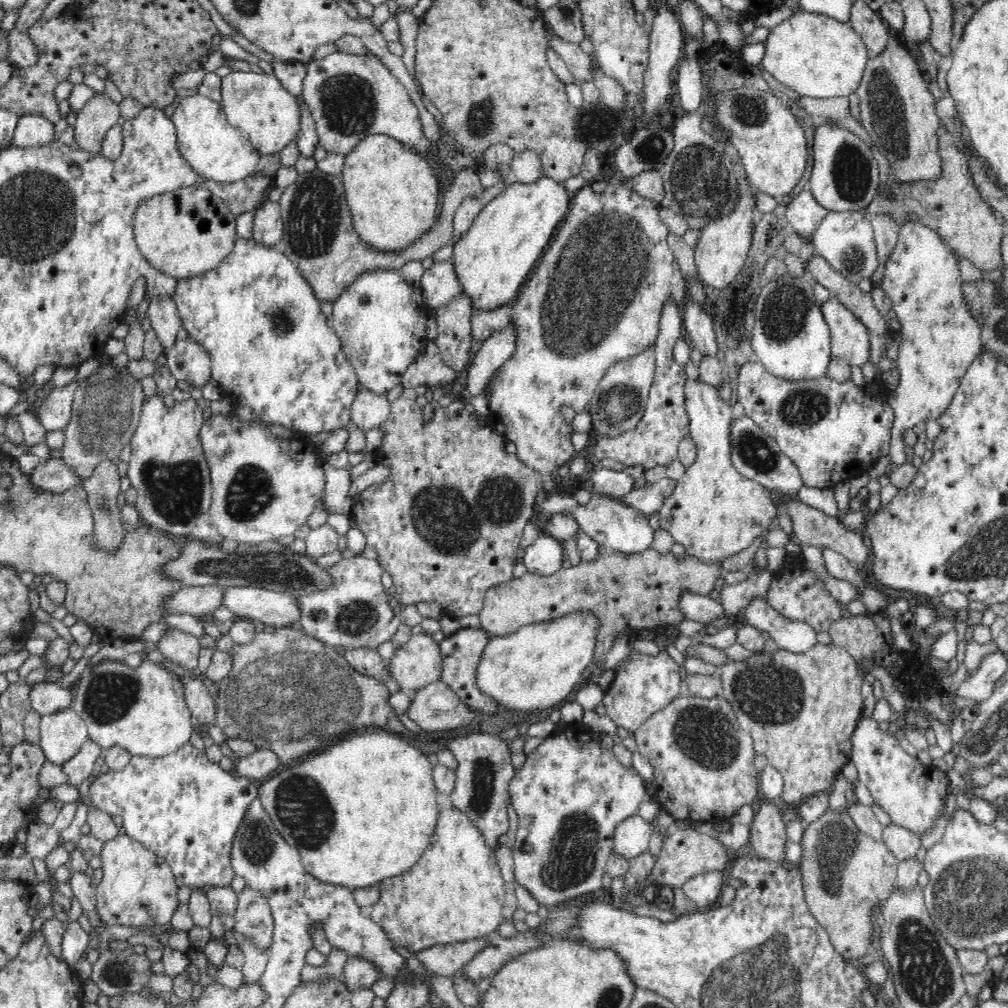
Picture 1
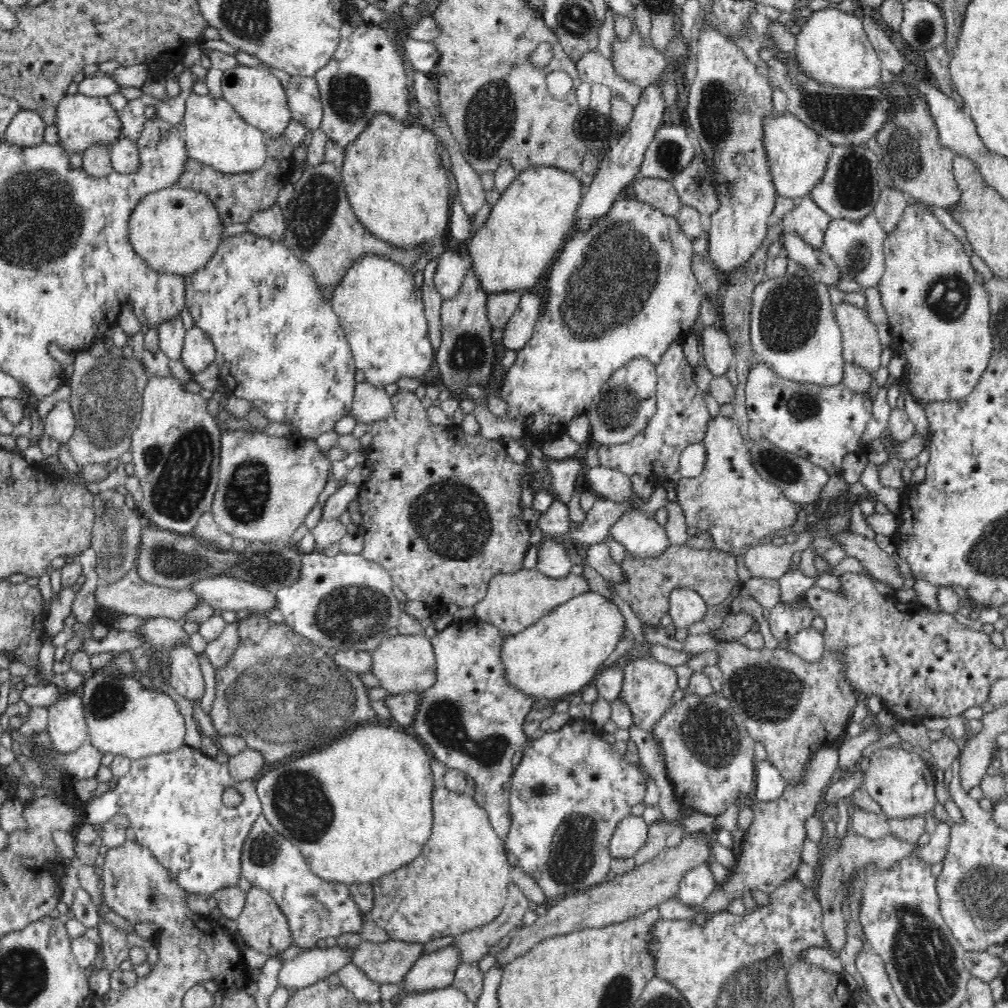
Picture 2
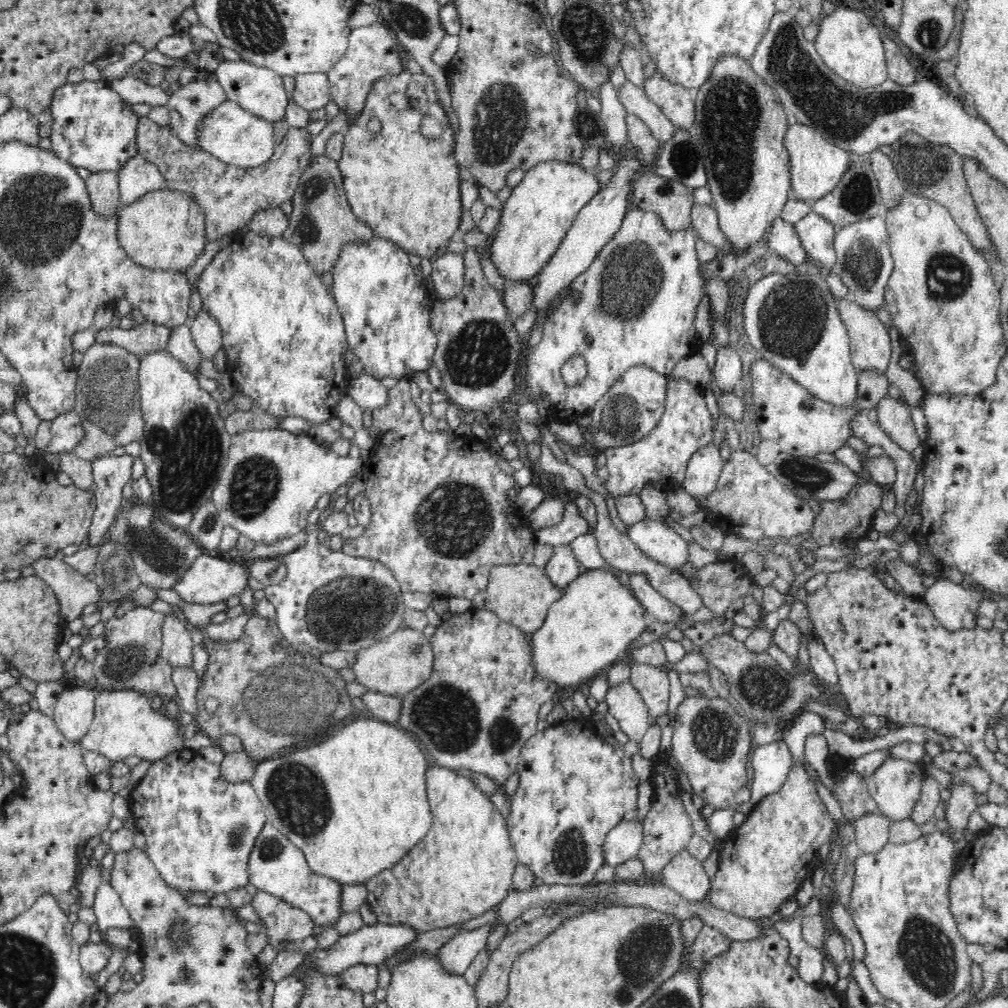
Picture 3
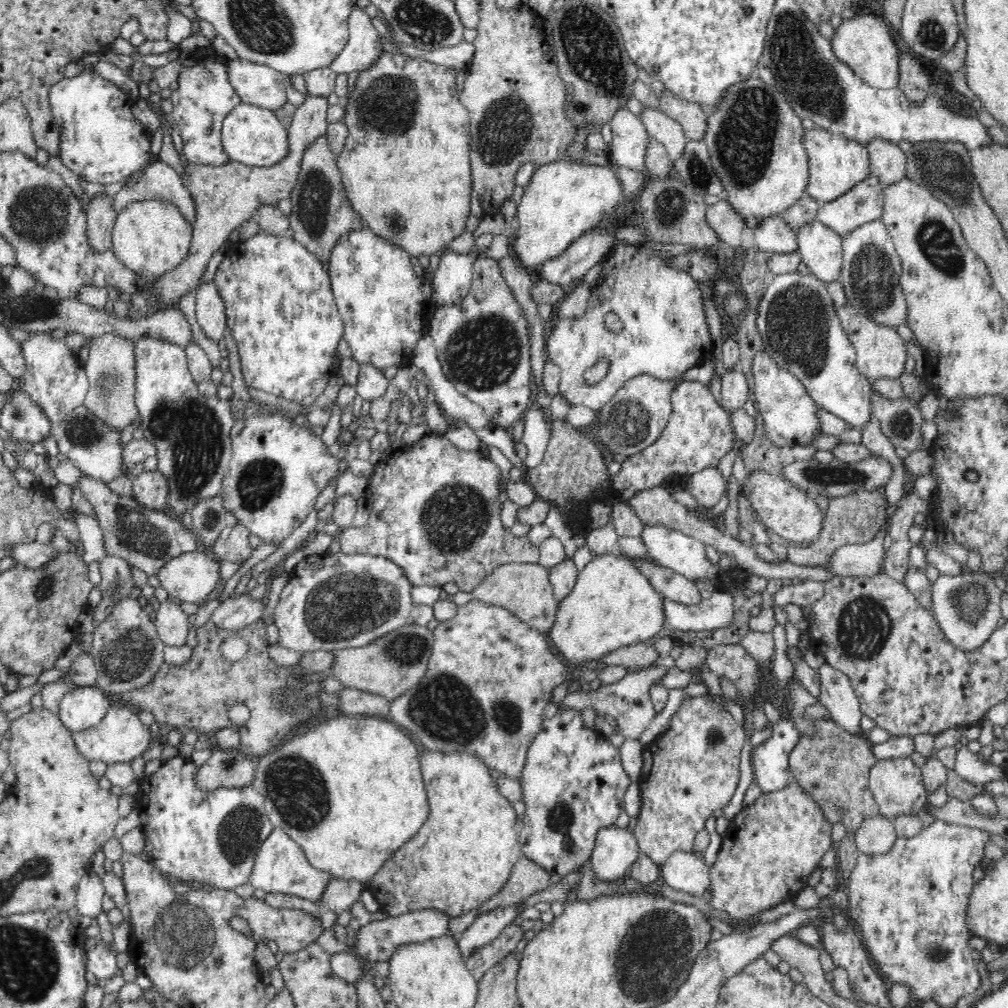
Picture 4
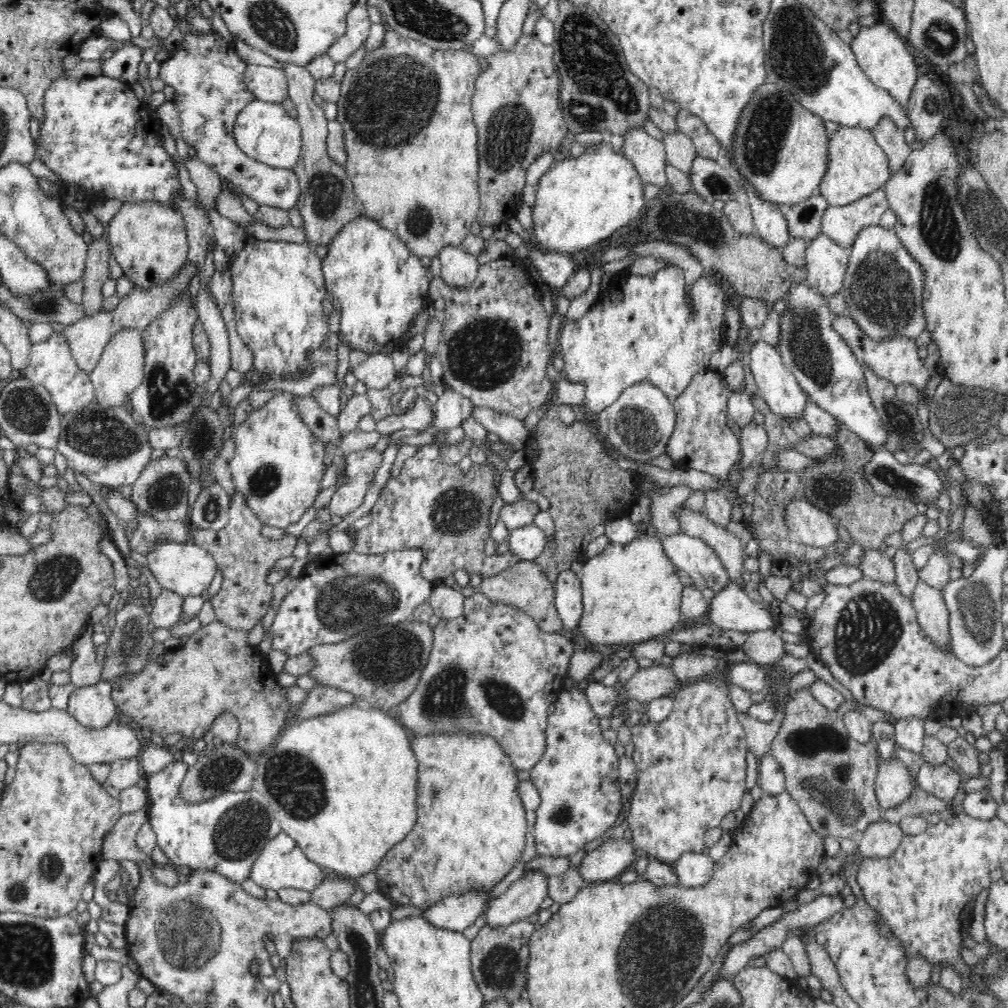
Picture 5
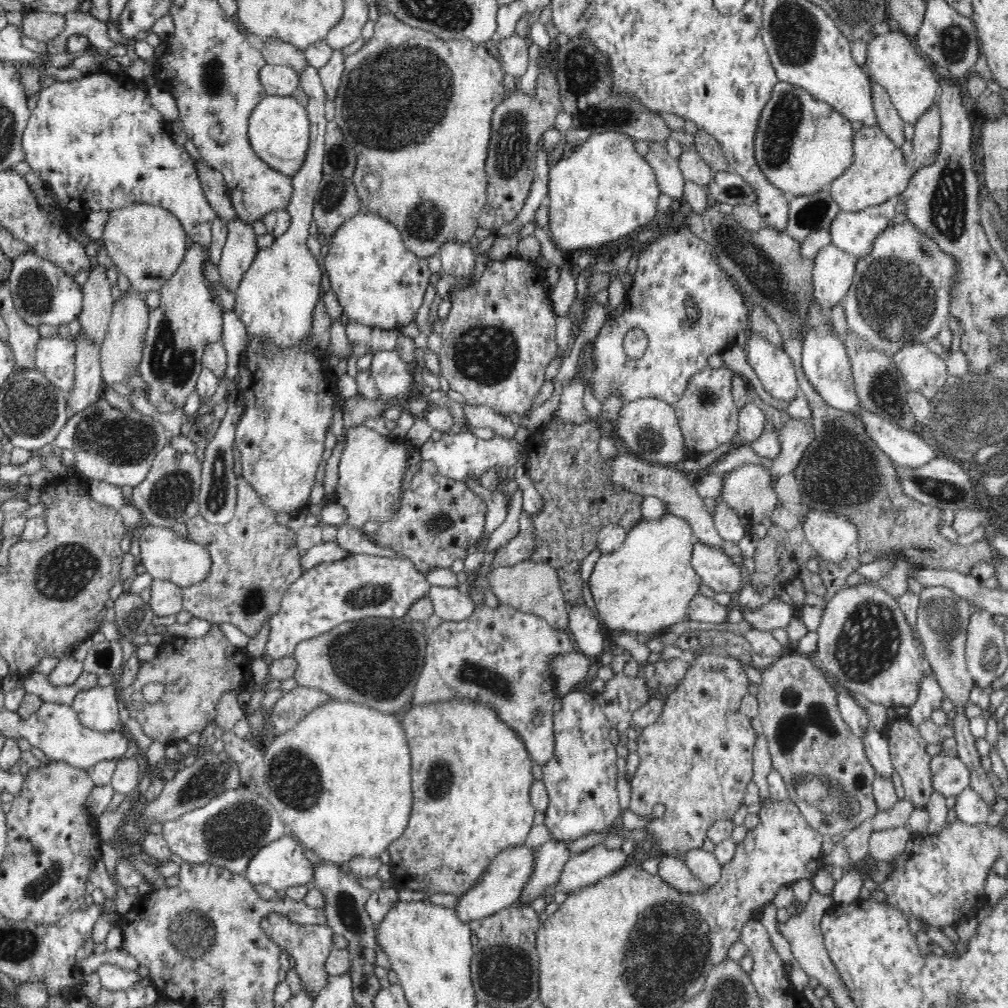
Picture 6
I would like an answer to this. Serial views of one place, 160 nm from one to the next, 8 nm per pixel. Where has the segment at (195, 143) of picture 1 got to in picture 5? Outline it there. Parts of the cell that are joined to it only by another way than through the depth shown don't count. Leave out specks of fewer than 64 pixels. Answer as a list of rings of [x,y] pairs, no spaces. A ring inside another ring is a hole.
[[[254,99],[234,120],[236,145],[248,157],[272,168],[292,169],[302,152],[302,130],[298,121],[287,115],[282,104]]]

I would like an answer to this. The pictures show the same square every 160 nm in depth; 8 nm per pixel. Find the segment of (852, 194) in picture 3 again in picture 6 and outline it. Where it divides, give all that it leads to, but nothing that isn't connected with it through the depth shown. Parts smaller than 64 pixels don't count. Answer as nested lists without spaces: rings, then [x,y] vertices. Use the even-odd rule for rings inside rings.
[[[891,200],[858,213],[840,211],[828,228],[830,242],[859,258],[870,254],[876,236],[896,220],[895,206],[896,201]]]

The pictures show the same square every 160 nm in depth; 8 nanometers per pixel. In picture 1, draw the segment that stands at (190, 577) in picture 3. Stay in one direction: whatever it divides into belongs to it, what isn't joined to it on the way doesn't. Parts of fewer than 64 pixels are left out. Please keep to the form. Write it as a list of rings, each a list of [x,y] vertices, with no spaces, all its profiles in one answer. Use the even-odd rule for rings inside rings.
[[[230,586],[224,587],[222,605],[230,609],[235,618],[246,618],[252,622],[276,628],[288,628],[293,623],[301,621],[301,604],[297,601],[296,597],[286,591],[269,590],[264,586]]]

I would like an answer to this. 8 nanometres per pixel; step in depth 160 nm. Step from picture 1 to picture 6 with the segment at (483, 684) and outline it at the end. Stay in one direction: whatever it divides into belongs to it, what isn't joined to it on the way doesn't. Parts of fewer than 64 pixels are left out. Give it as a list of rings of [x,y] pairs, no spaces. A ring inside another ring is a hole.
[[[670,512],[659,519],[639,523],[628,529],[624,544],[610,555],[601,555],[590,576],[590,591],[598,609],[601,625],[610,631],[617,630],[659,634],[672,625],[687,619],[689,602],[698,595],[703,584],[692,566],[694,544],[698,542],[692,533],[690,523]]]

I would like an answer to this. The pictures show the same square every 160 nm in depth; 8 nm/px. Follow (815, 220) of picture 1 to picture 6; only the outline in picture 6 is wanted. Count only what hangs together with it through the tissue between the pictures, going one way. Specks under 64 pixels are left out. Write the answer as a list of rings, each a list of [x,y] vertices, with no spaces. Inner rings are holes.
[[[832,243],[818,250],[812,270],[814,301],[822,308],[836,306],[846,296],[853,282],[858,257],[840,250]]]

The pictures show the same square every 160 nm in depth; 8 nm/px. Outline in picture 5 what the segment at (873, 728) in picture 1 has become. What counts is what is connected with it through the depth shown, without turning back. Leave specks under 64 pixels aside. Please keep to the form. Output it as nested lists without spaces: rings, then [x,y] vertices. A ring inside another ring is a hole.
[[[896,757],[889,761],[880,758],[875,778],[875,795],[882,810],[898,806],[918,788],[916,778],[909,775],[909,770]]]

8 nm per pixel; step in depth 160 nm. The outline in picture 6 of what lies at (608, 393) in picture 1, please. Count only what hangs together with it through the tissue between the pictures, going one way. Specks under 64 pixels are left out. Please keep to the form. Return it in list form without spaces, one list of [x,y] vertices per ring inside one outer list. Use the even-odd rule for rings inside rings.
[[[638,398],[630,401],[620,408],[616,420],[609,424],[617,431],[618,436],[624,440],[636,458],[654,462],[655,464],[669,464],[684,462],[690,459],[686,456],[684,437],[673,405],[657,398]]]

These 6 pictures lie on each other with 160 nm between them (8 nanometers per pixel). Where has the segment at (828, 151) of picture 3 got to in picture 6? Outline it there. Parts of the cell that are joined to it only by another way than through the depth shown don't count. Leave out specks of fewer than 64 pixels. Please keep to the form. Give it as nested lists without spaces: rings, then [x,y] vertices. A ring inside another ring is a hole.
[[[877,125],[863,126],[854,134],[854,162],[846,172],[835,178],[828,187],[829,194],[838,204],[840,211],[858,213],[859,211],[896,200],[900,197],[913,171],[906,167],[902,149],[894,145],[890,138]]]

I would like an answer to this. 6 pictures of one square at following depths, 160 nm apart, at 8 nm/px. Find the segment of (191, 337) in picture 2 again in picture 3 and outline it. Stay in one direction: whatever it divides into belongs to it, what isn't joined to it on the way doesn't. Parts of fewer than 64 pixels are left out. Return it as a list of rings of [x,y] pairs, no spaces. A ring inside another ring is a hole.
[[[203,310],[189,324],[193,342],[200,355],[204,359],[212,359],[223,347],[222,329],[219,328],[214,317],[207,316]]]

